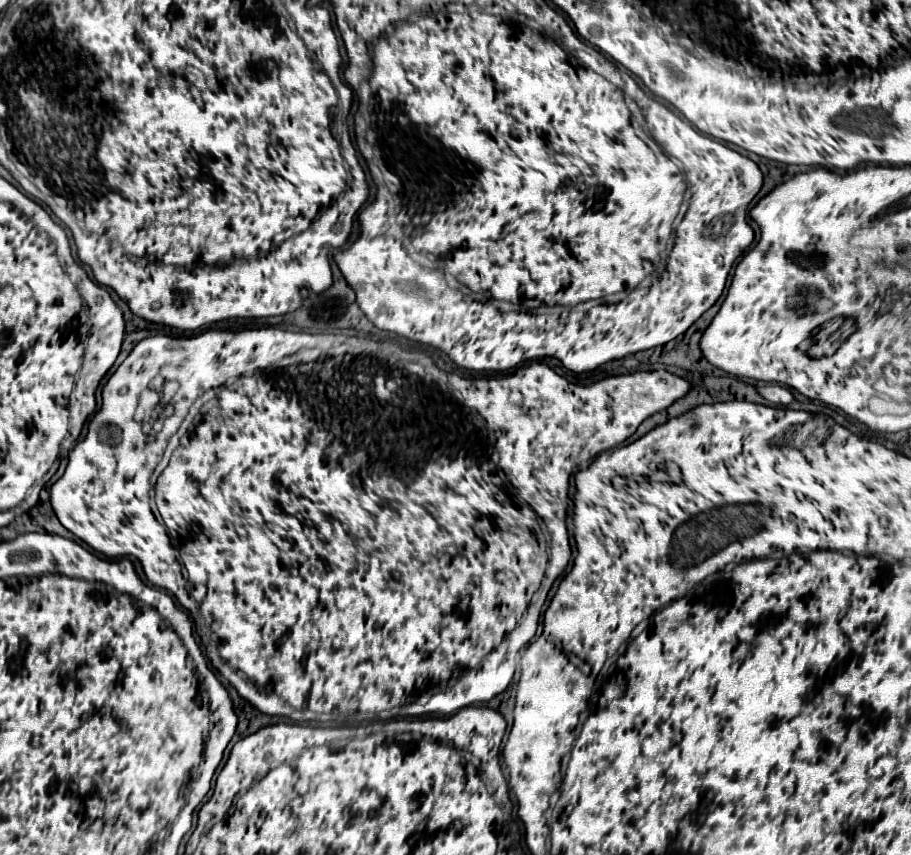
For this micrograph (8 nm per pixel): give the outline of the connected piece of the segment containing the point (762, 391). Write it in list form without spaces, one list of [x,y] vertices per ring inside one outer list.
[[[774,384],[760,386],[760,388],[758,388],[758,394],[760,394],[762,398],[766,398],[768,402],[772,402],[772,404],[782,404],[782,406],[788,406],[788,404],[794,400],[792,394],[790,394],[790,390],[782,388],[782,386],[774,386]]]

